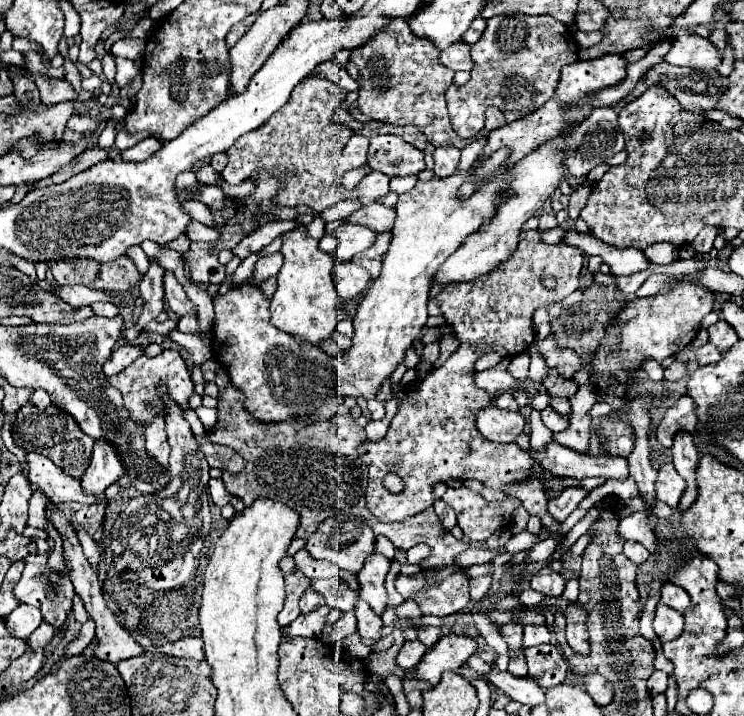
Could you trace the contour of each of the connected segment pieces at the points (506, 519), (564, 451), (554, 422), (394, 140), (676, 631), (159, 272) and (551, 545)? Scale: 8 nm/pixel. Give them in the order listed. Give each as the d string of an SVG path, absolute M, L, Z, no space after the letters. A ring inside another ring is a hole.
M447 489L443 501L457 513L457 525L469 541L487 541L499 527L511 525L511 513L519 507L515 497L487 503L479 493L465 489Z
M547 443L543 449L529 449L529 455L553 477L605 477L605 479L627 479L627 459L611 455L581 455L559 443Z
M543 409L541 411L541 417L543 417L543 423L547 429L551 429L553 433L559 433L559 431L565 431L569 427L569 419L555 413L553 409Z
M379 135L369 141L367 165L389 177L417 175L425 169L423 151L407 145L401 137Z
M659 603L657 613L655 613L655 621L653 621L653 629L663 643L673 641L683 633L683 615L679 611L669 609L667 605Z
M149 259L149 271L143 275L141 285L139 285L141 297L145 299L143 313L133 327L125 330L127 341L135 341L139 337L139 333L145 331L149 321L153 321L163 311L163 297L165 297L163 295L163 273L165 273L165 269L155 259Z
M549 537L545 539L545 541L541 541L541 543L537 543L535 547L533 547L533 551L529 553L529 557L525 559L527 563L545 563L551 555L553 555L553 549L555 549L555 541L551 541Z

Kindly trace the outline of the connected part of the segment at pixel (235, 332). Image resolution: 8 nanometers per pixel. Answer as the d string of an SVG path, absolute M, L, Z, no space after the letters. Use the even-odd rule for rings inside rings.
M499 149L481 165L457 171L445 179L433 177L427 183L417 181L411 191L399 195L389 253L383 257L381 275L371 283L371 289L357 307L353 343L341 357L329 357L321 347L271 325L269 301L253 285L233 287L227 295L215 297L213 353L227 369L231 383L245 393L245 411L255 421L281 423L307 419L311 415L317 415L321 421L331 421L341 407L339 391L343 391L343 399L377 397L383 381L391 379L429 317L427 297L435 269L457 251L465 237L475 233L483 221L491 219L499 207L501 191L509 181L509 169L499 169L505 157L509 157L507 149ZM473 177L479 181L477 193L467 201L459 201L459 185Z

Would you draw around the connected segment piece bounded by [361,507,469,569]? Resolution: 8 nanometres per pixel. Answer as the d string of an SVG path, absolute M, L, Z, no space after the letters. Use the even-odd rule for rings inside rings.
M429 507L429 509L421 511L421 513L417 513L415 517L411 517L411 521L401 521L401 523L381 523L381 521L375 519L369 511L361 511L361 519L363 519L377 535L385 535L387 539L391 539L397 549L405 549L405 551L407 551L407 549L411 549L411 547L417 545L417 543L429 545L429 547L431 547L431 553L429 553L427 559L423 559L423 561L419 563L421 569L435 569L451 566L455 563L455 557L469 547L465 541L459 541L459 539L455 539L453 535L447 535L447 533L441 529L439 519L437 519L433 507Z

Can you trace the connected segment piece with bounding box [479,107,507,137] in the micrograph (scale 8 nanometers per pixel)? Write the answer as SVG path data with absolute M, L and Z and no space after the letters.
M489 107L487 109L487 121L485 121L485 127L483 127L483 131L479 133L479 135L483 135L483 137L487 137L493 129L499 129L499 127L503 127L507 121L505 121L505 117L503 117L503 113L499 111L499 109L495 109L495 107Z

